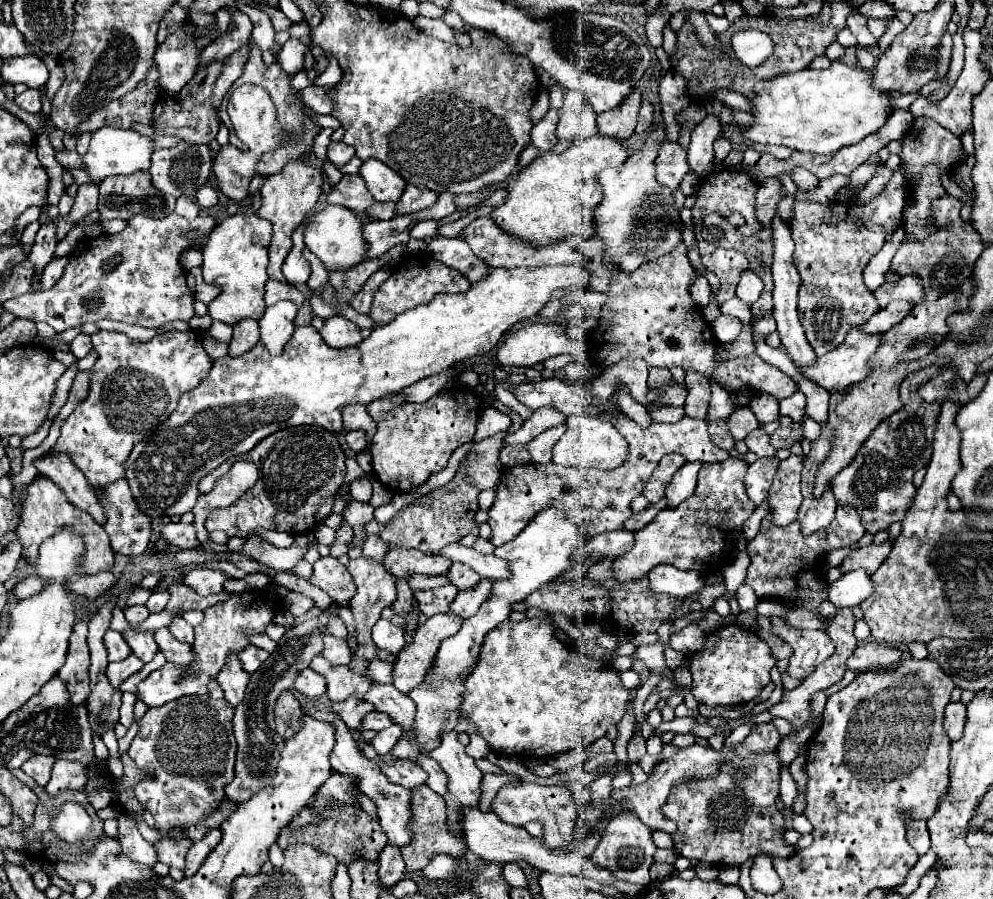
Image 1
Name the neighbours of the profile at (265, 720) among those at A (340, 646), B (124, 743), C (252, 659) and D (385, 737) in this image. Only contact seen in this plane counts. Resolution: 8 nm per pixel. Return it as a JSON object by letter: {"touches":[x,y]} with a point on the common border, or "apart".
{"A":{"touches":[323,643]},"B":"apart","C":{"touches":[261,665]},"D":"apart"}

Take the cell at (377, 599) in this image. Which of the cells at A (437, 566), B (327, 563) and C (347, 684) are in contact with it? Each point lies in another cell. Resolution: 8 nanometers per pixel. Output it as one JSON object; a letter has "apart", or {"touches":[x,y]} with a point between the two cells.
{"A":{"touches":[388,570]},"B":{"touches":[353,582]},"C":{"touches":[355,671]}}

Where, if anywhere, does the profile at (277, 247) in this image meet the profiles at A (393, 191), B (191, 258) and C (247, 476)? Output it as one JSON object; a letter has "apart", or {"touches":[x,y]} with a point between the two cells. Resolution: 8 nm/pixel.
{"A":"apart","B":"apart","C":"apart"}

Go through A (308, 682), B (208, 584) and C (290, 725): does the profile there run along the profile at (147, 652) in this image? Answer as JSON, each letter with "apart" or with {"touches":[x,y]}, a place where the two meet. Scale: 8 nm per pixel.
{"A":"apart","B":"apart","C":"apart"}

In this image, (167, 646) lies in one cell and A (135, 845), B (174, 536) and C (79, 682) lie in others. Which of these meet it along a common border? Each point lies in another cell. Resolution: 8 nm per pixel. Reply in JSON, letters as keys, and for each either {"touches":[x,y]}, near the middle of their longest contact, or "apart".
{"A":"apart","B":"apart","C":"apart"}

